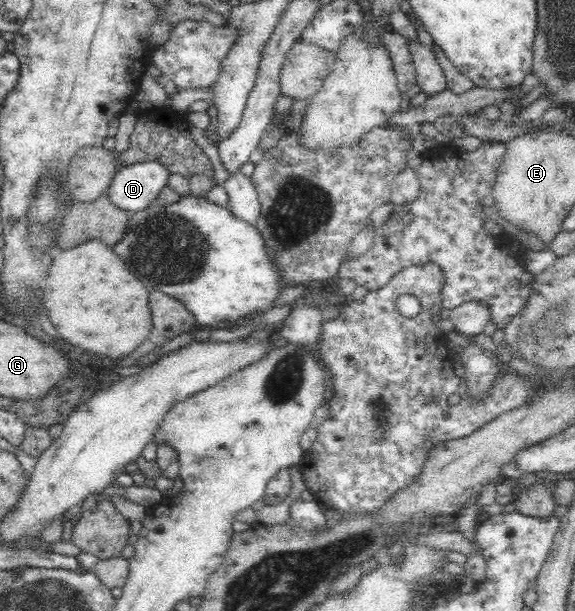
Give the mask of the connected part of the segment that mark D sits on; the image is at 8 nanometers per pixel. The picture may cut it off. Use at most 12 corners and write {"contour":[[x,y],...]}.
{"contour":[[119,166],[106,192],[125,211],[154,204],[171,172]]}

